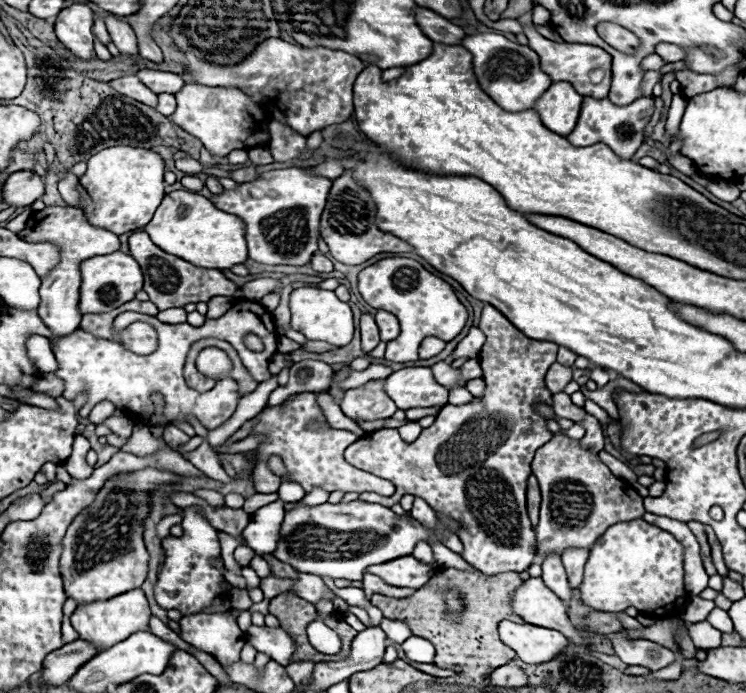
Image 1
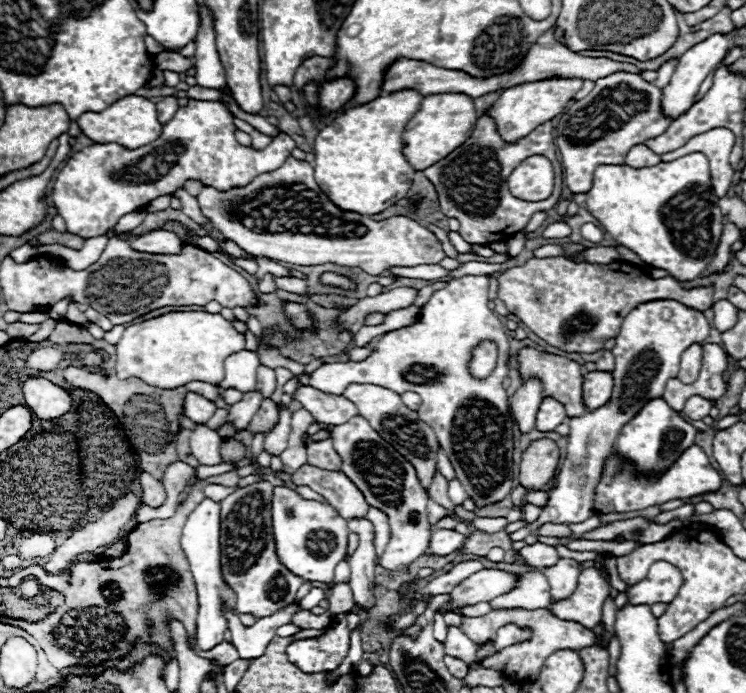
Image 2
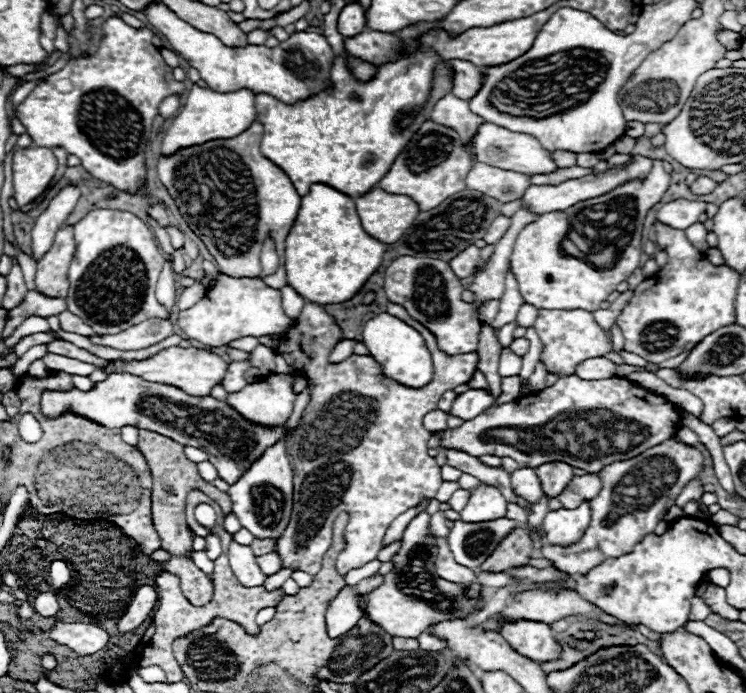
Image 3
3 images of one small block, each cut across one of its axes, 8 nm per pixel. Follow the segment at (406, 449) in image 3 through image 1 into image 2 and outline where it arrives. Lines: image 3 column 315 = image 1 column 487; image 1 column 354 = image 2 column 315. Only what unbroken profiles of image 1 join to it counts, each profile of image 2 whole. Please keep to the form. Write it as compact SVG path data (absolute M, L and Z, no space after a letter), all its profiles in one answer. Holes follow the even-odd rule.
M332 438L322 442L310 442L306 446L306 456L310 466L322 466L324 470L342 470L342 460L332 446Z

